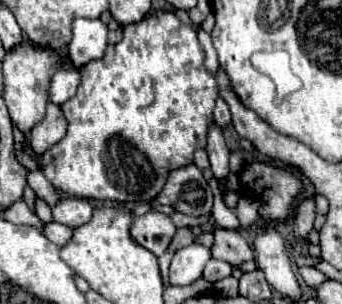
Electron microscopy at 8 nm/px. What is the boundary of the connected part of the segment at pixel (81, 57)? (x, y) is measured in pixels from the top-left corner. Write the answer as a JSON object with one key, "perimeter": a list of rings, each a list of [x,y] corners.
{"perimeter":[[[76,19],[72,29],[74,37],[68,45],[68,53],[76,69],[92,59],[104,57],[108,47],[108,27],[100,19]]]}

